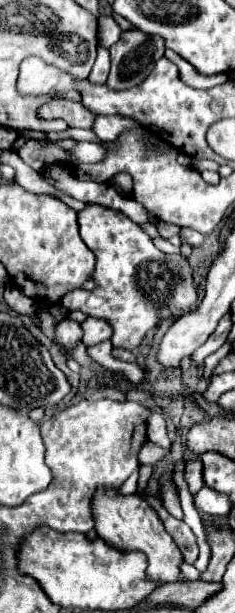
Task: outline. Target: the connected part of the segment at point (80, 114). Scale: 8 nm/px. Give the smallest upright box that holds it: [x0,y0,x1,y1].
[38,97,96,129]

